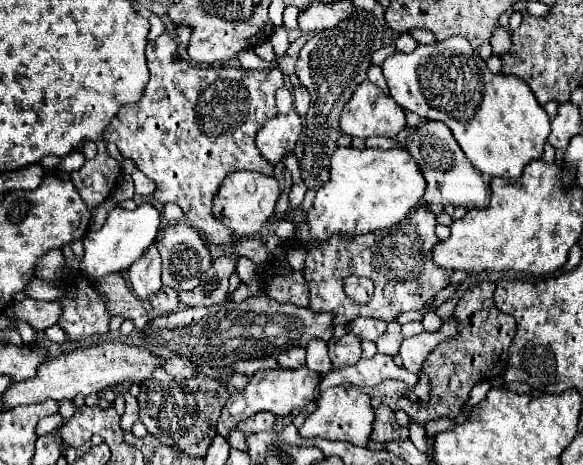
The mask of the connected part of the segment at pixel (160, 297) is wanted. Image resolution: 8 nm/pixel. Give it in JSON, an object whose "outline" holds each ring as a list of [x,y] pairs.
{"outline":[[[161,287],[155,295],[149,297],[149,303],[151,303],[151,307],[153,307],[159,315],[165,315],[165,313],[171,313],[171,311],[177,311],[177,309],[179,309],[177,291],[173,291],[173,289],[169,289],[169,287]]]}

